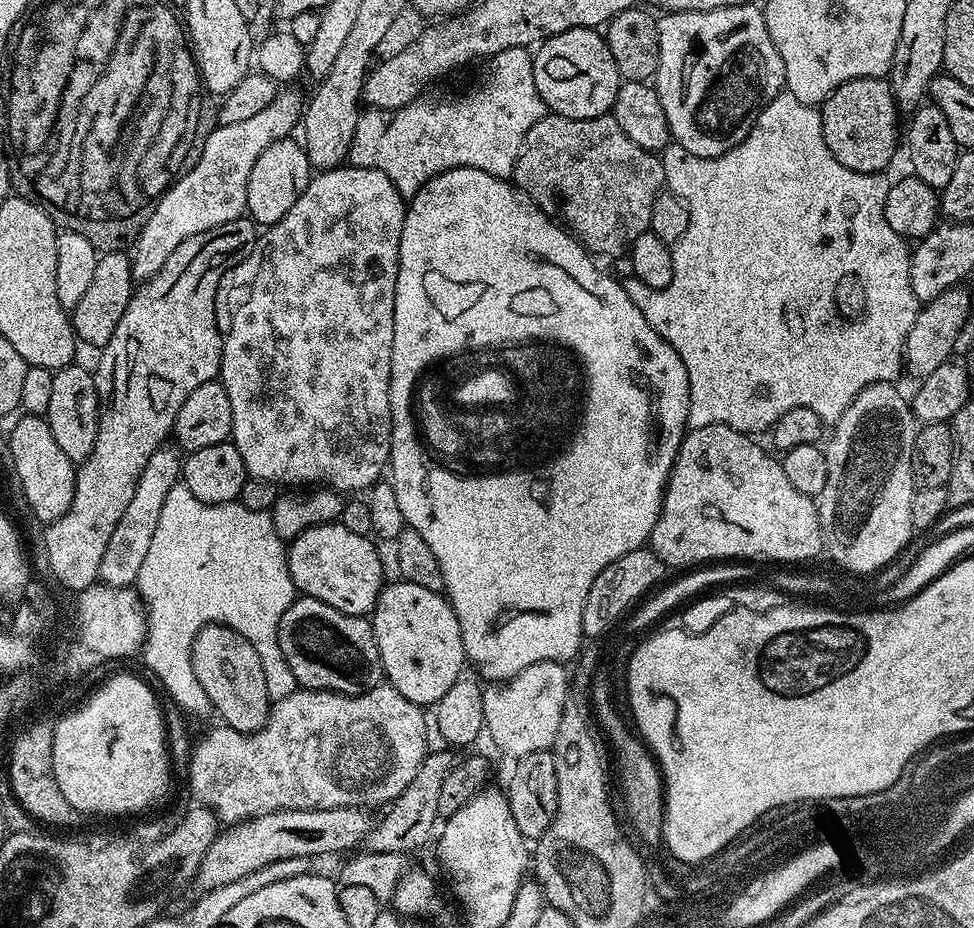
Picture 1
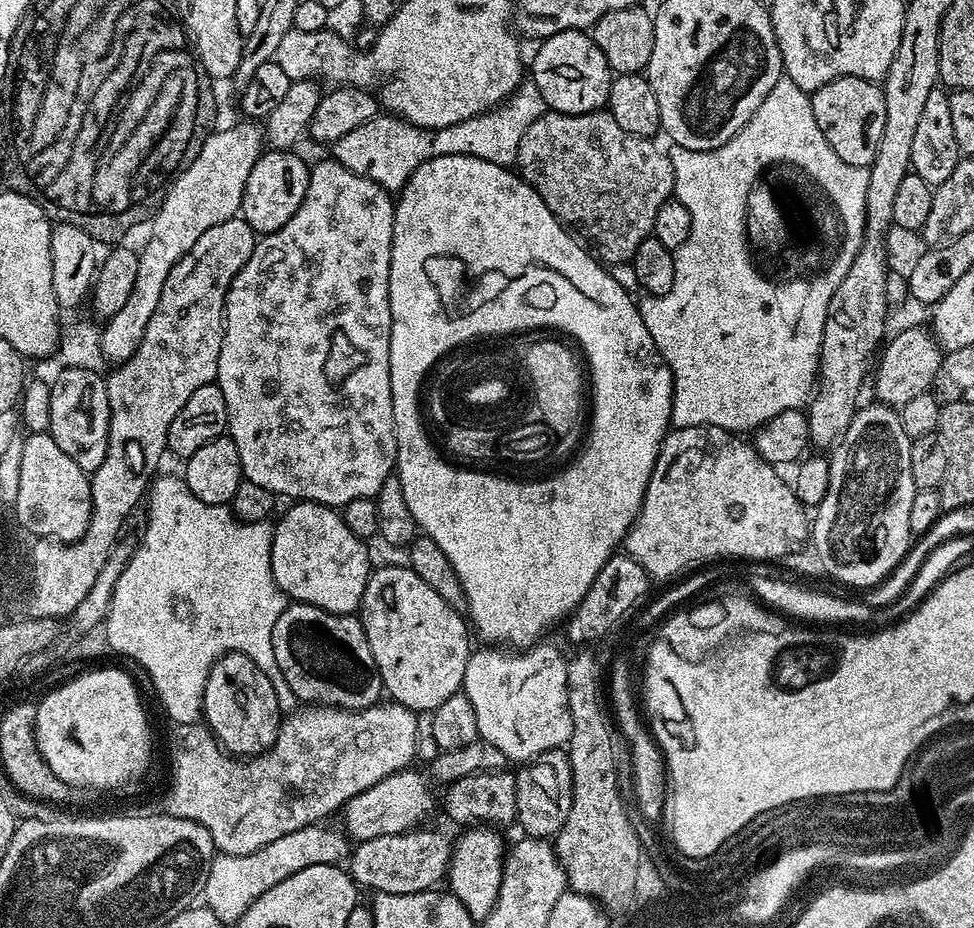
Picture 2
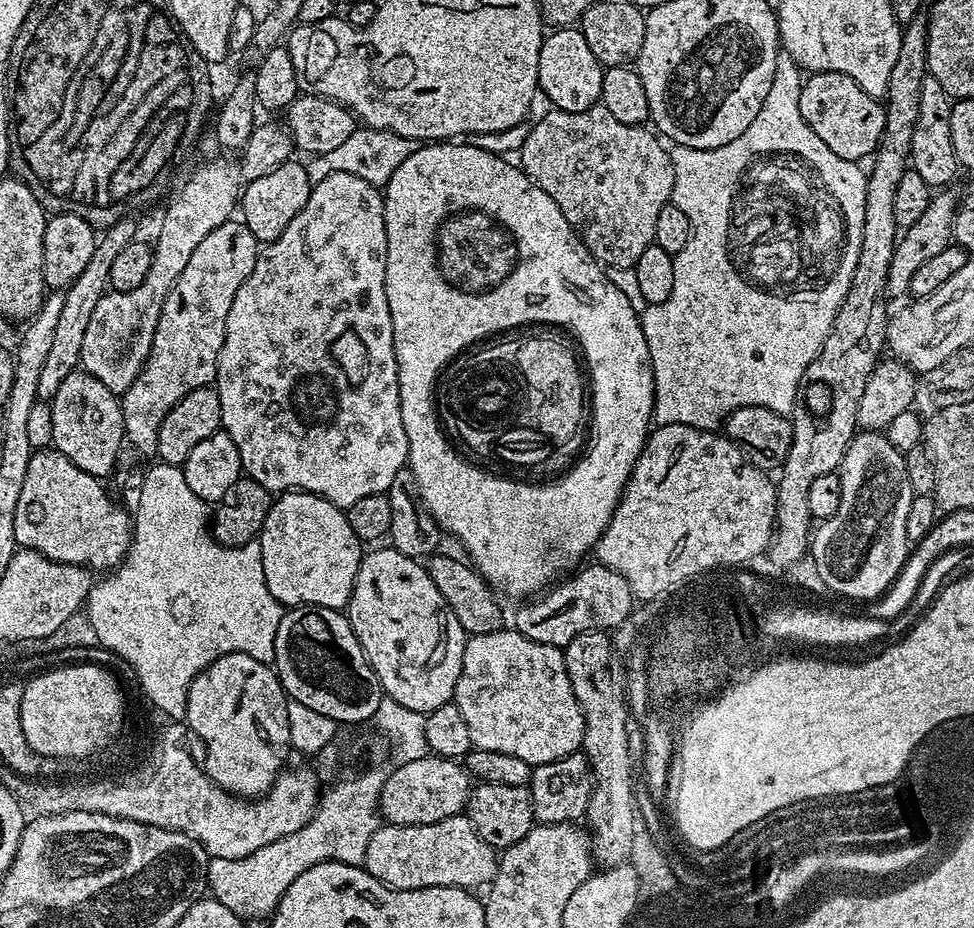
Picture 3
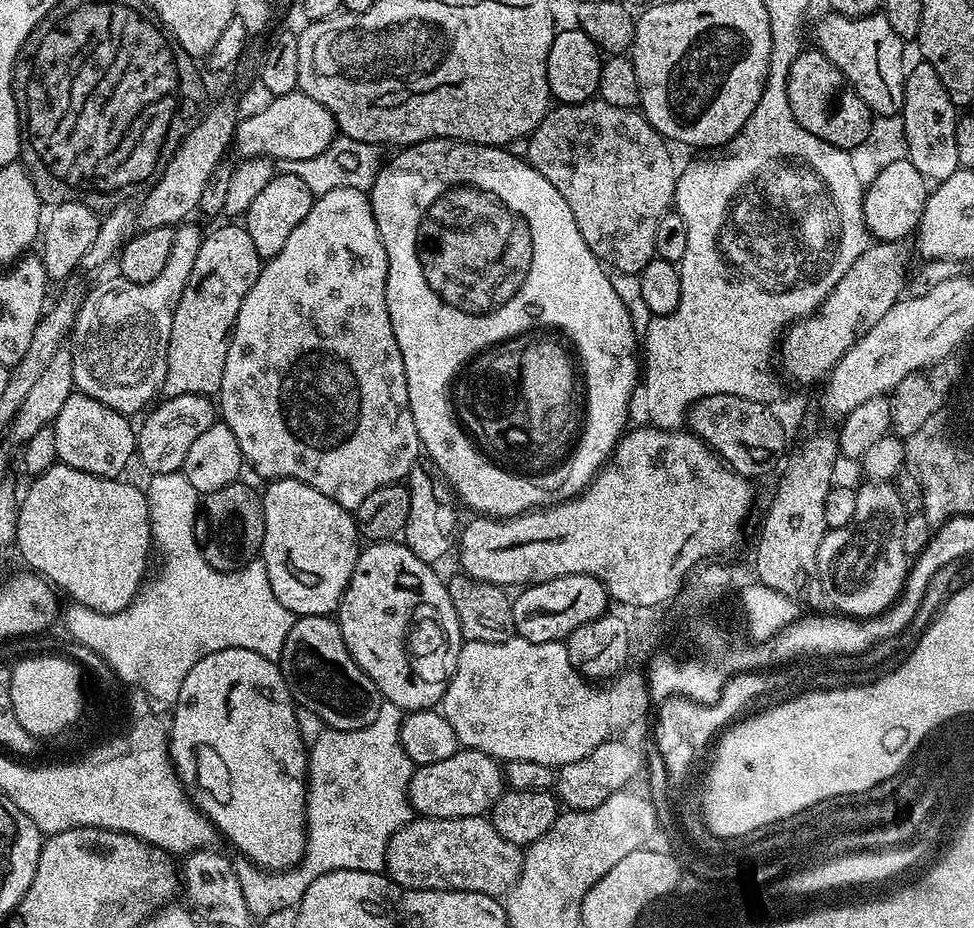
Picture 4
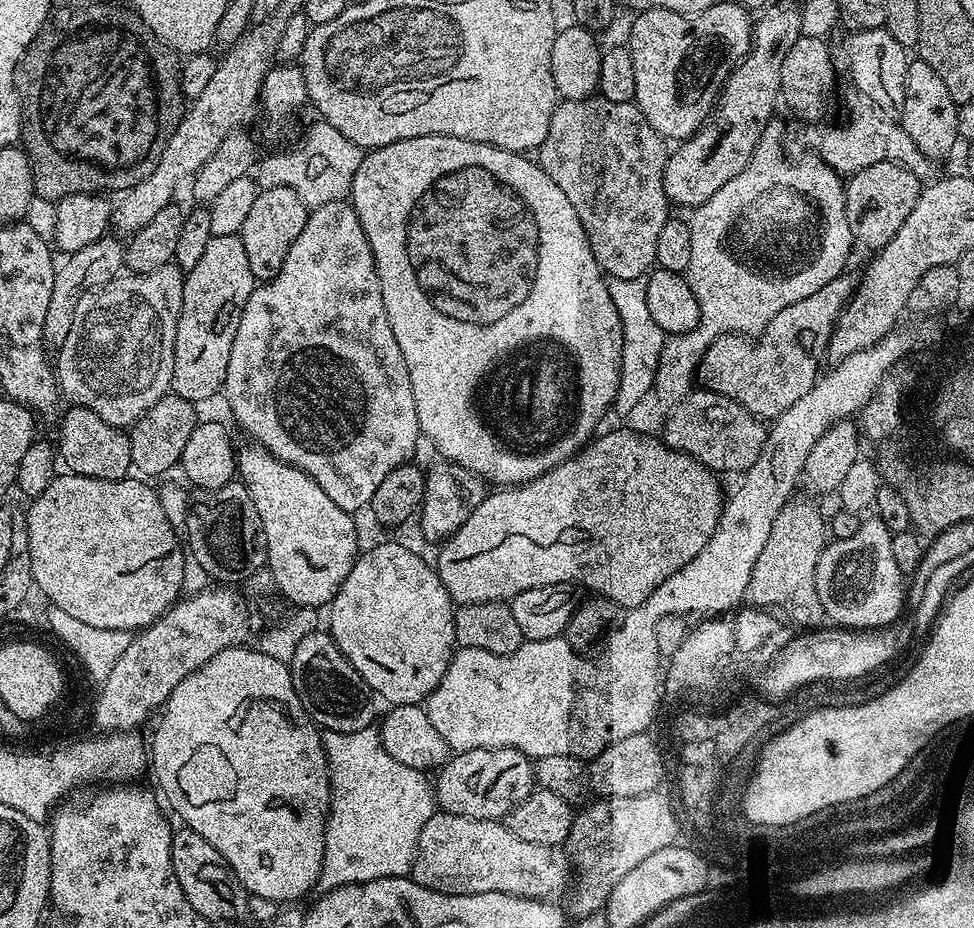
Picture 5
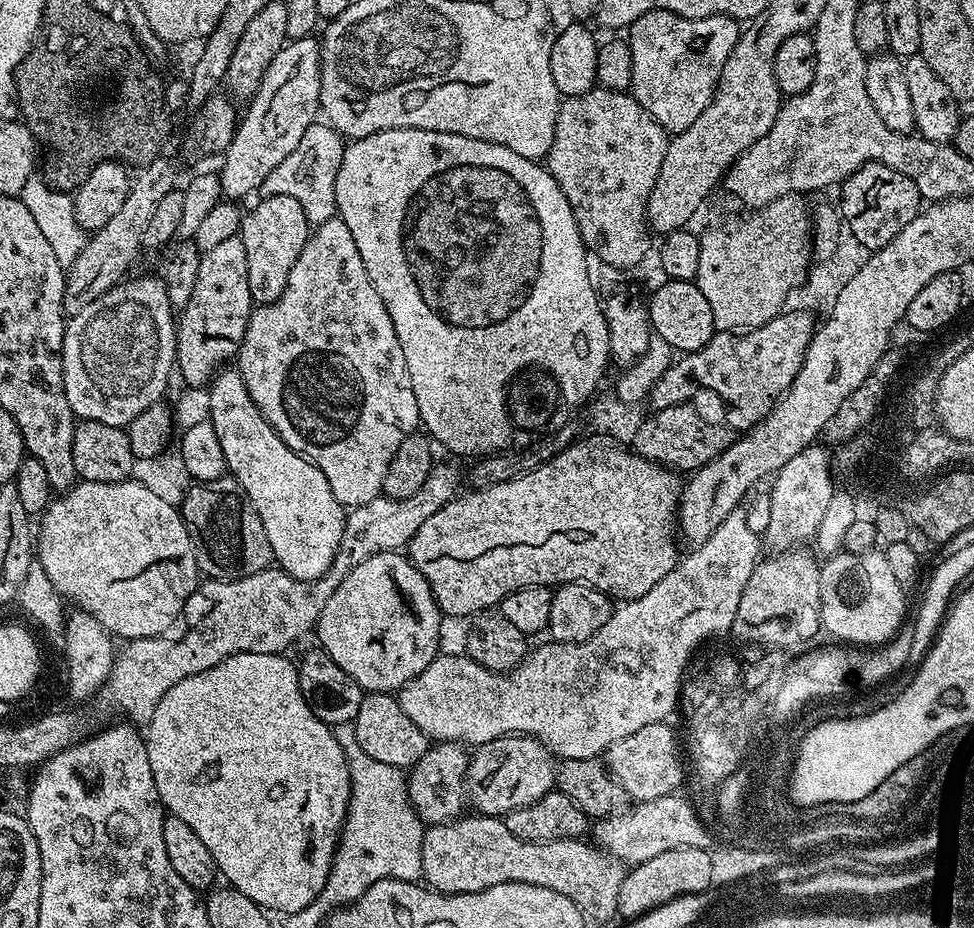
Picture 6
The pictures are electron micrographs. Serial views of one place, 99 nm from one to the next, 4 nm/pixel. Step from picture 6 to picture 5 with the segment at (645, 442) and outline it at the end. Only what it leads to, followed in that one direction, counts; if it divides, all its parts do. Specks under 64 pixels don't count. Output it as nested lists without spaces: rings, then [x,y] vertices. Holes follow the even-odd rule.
[[[687,392],[674,407],[667,409],[665,416],[668,417],[664,420],[664,443],[674,450],[690,454],[717,474],[747,472],[754,462],[758,462],[758,454],[762,454],[762,446],[768,437],[765,421],[752,416],[741,404],[717,392]]]

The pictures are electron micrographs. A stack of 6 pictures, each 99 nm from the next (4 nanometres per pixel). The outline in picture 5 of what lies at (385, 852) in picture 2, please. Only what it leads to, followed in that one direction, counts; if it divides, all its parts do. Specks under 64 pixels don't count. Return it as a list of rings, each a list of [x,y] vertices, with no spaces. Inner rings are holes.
[[[440,810],[430,818],[430,822],[426,822],[426,826],[422,826],[422,834],[416,843],[416,856],[412,860],[410,879],[415,884],[421,884],[442,894],[469,896],[501,892],[543,900],[554,898],[558,892],[563,893],[569,887],[570,861],[559,847],[538,842],[522,842],[518,834],[510,834],[507,823],[499,820],[477,822],[474,818]]]

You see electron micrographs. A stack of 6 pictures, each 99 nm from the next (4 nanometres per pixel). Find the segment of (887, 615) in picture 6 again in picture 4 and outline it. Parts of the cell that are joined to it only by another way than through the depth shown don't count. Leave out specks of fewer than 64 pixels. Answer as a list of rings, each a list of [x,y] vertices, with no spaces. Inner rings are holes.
[[[864,482],[864,485],[859,485],[854,518],[846,526],[825,532],[822,546],[818,546],[815,575],[820,576],[820,588],[828,595],[829,602],[836,604],[837,613],[857,618],[876,616],[892,607],[900,595],[904,580],[908,577],[910,557],[902,550],[902,526],[906,509],[894,485],[892,482]]]

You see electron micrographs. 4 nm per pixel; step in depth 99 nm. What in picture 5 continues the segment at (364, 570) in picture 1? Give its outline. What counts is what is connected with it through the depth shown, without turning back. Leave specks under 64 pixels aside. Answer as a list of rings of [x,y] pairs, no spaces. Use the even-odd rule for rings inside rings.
[[[248,442],[245,448],[241,447],[237,451],[236,466],[239,479],[248,487],[248,493],[254,502],[254,506],[258,506],[258,518],[262,518],[262,526],[266,534],[266,546],[268,547],[268,562],[266,568],[267,571],[272,571],[272,580],[276,583],[277,590],[292,603],[292,606],[316,610],[319,609],[319,604],[324,604],[323,606],[331,605],[332,599],[334,599],[337,590],[340,589],[342,582],[346,578],[346,574],[350,574],[352,563],[356,561],[358,555],[358,547],[356,548],[356,524],[352,521],[355,519],[338,506],[334,506],[334,502],[330,502],[330,498],[326,498],[322,486],[318,486],[318,482],[314,482],[314,478],[310,478],[302,470],[298,470],[278,458],[274,458],[266,449],[257,446],[255,443]]]

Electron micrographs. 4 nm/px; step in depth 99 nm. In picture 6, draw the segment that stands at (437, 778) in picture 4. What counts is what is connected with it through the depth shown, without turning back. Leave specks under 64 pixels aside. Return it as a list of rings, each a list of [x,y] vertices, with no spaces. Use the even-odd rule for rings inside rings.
[[[523,734],[503,736],[479,745],[471,753],[464,787],[468,789],[471,805],[473,802],[477,813],[503,818],[553,791],[557,767],[557,761],[541,740]]]

